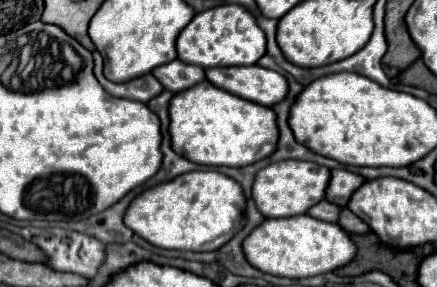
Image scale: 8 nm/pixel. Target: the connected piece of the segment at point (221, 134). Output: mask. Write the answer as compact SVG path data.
M208 80L188 90L174 94L168 106L170 114L170 138L172 150L190 162L204 166L248 166L270 152L278 140L278 126L274 124L274 112L268 106L248 102L222 88L216 88Z

